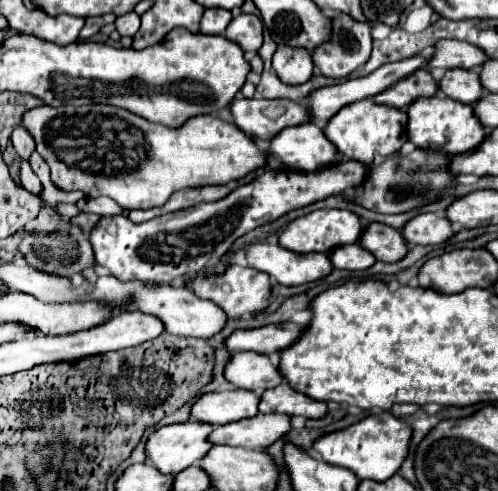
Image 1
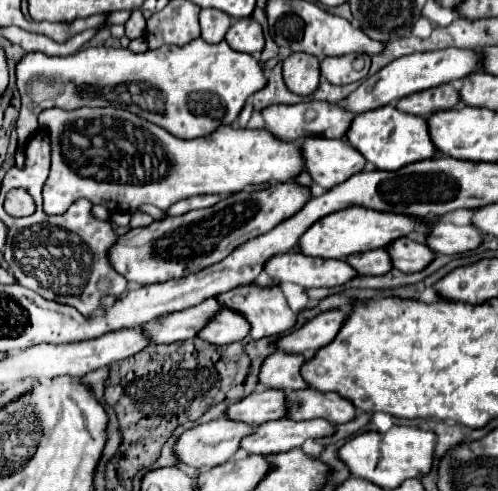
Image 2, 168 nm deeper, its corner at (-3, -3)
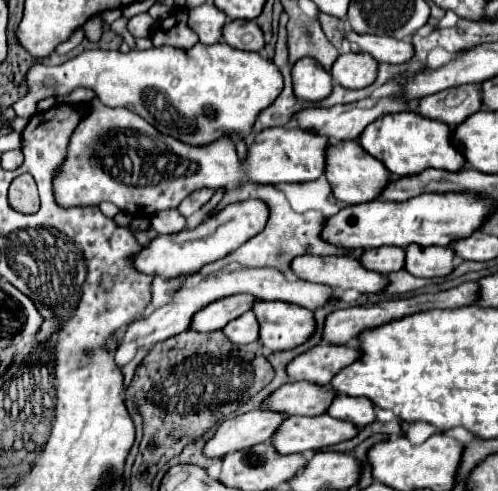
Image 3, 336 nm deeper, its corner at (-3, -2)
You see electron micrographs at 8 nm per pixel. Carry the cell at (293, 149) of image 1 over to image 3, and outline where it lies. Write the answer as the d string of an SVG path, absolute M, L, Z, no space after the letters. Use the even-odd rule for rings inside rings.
M354 141L328 147L326 179L330 181L330 185L334 189L334 197L344 201L346 205L358 205L358 203L378 199L382 195L382 191L386 189L386 185L390 183L390 177L392 177L392 173L384 167L384 163L378 161L376 157L370 157L370 153L366 153Z

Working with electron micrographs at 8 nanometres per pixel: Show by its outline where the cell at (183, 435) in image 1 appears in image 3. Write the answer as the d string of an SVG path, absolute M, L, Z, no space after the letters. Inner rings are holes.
M256 409L234 419L226 419L214 439L210 439L204 447L208 457L224 457L236 449L248 449L252 445L270 441L272 435L280 429L288 415L270 411L270 409Z

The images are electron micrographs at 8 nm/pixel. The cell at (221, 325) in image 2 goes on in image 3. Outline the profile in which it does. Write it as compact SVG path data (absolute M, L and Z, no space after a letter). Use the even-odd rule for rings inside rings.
M252 311L244 313L244 317L236 319L236 321L230 321L226 327L224 327L224 333L228 339L232 339L234 343L254 343L258 341L260 337L260 325L258 325L258 319Z

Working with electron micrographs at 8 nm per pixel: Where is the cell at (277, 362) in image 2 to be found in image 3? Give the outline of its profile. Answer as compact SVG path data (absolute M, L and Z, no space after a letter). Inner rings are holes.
M322 343L290 361L286 371L290 381L312 381L328 385L338 371L352 365L356 359L360 359L360 355L362 351L350 345Z

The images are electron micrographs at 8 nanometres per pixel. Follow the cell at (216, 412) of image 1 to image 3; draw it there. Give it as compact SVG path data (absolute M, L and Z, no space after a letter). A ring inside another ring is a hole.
M294 381L274 391L264 401L262 409L272 409L288 415L324 415L334 397L334 389L324 389L322 385L314 385L310 381Z

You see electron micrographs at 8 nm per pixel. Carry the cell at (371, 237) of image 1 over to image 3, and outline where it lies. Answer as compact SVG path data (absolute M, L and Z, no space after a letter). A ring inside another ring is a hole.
M410 245L406 249L406 271L414 277L446 277L454 271L456 253L440 247L420 249L420 245Z

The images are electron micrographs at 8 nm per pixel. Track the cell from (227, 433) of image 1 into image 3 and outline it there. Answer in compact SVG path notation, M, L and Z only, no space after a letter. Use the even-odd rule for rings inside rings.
M330 415L320 417L288 417L284 425L272 437L272 445L280 453L302 453L302 451L320 451L324 447L354 439L358 427L350 421L340 421Z

